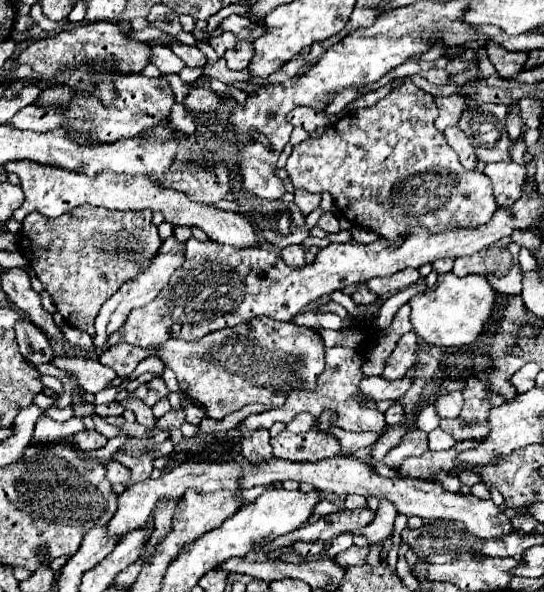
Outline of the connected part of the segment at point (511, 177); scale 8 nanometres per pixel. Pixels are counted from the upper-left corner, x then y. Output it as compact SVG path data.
M515 161L487 163L483 173L493 183L493 195L497 205L513 205L521 197L523 183L527 181L525 165L519 165Z

